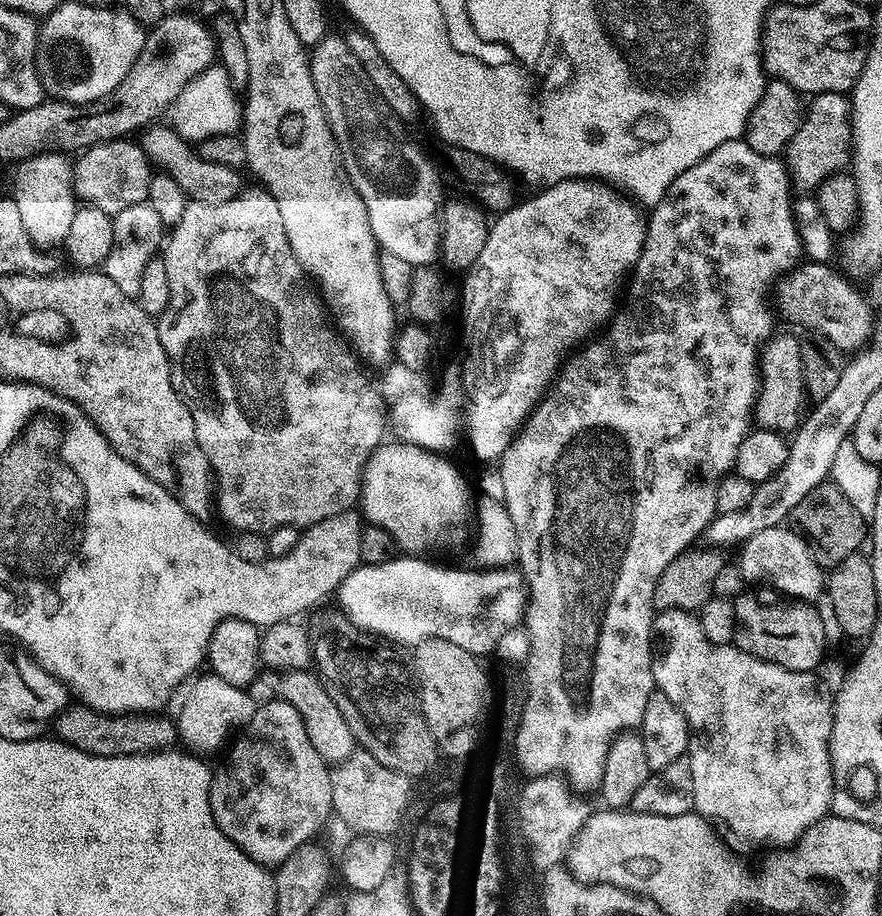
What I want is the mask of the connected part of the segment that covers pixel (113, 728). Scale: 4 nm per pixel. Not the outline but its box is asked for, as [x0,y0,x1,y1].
[54,702,177,756]

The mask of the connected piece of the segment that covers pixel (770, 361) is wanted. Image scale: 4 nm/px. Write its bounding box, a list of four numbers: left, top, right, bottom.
[754,332,806,434]

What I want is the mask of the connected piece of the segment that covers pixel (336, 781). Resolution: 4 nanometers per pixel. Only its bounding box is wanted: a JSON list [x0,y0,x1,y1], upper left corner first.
[330,751,413,836]

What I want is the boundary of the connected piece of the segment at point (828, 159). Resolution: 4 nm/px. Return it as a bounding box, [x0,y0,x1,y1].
[786,92,854,190]

